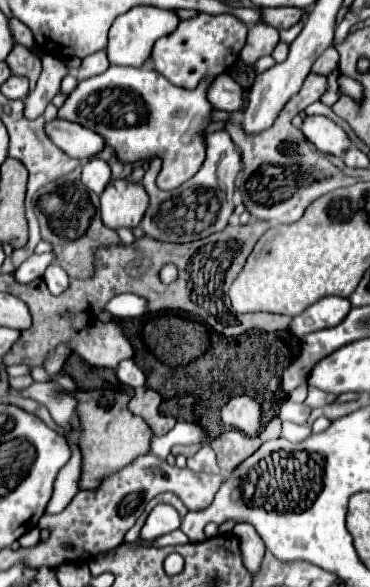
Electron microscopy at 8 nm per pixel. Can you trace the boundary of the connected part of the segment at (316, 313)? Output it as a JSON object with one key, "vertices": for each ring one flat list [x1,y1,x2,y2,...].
{"vertices":[[339,296,321,298,319,302,315,302,315,306,309,306,303,314,295,316,289,324,289,330,301,338,317,330,333,328,345,320,349,310,351,304,347,298,339,298]]}

